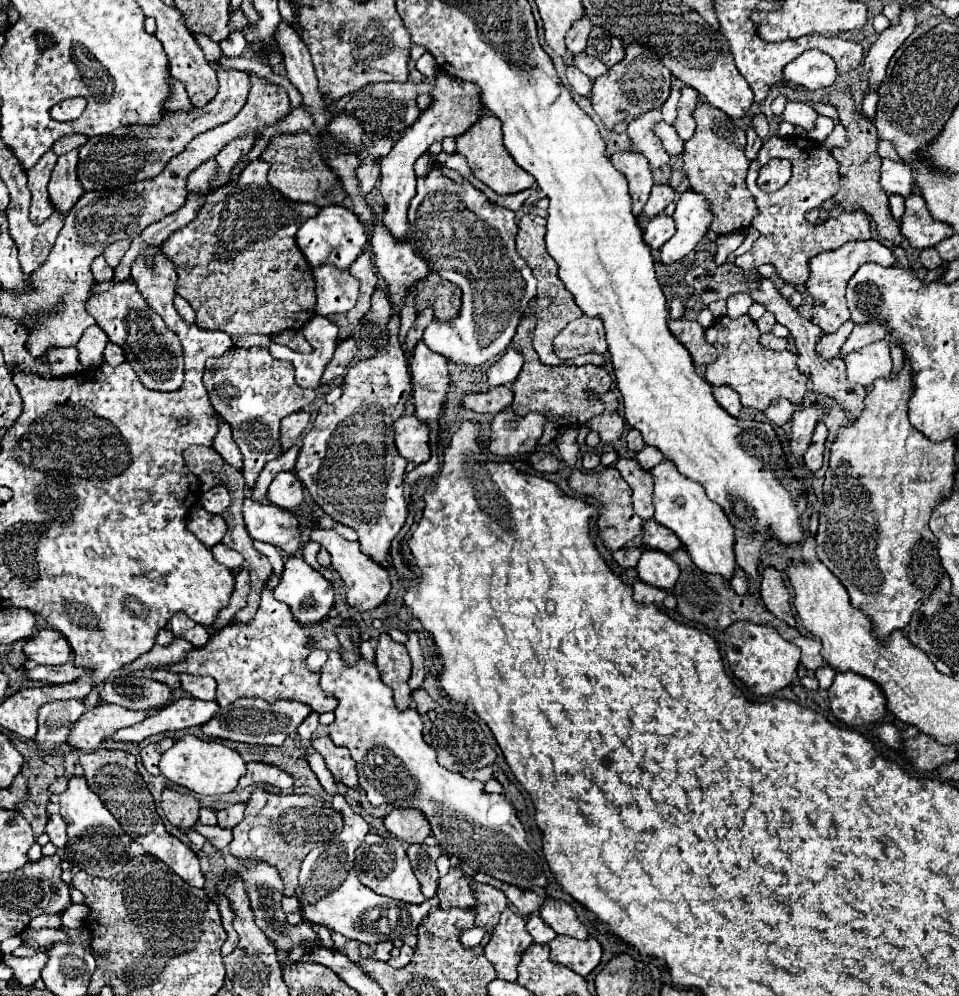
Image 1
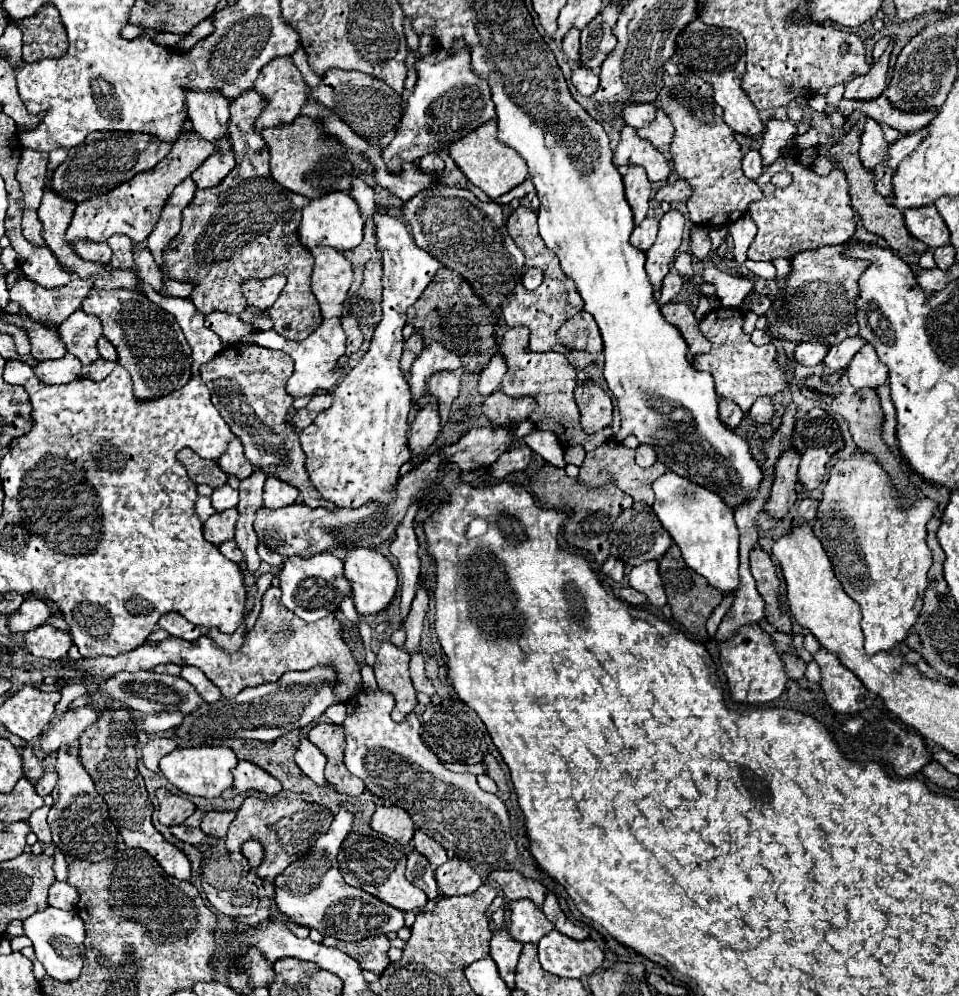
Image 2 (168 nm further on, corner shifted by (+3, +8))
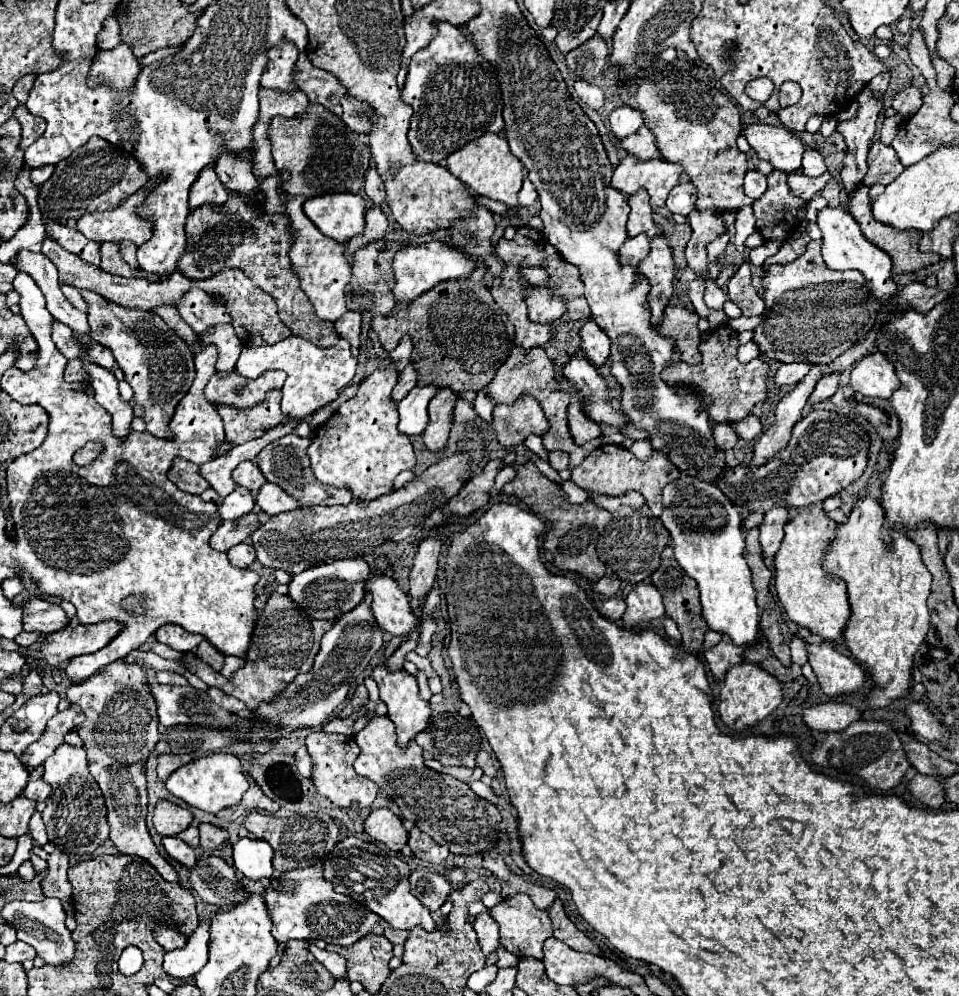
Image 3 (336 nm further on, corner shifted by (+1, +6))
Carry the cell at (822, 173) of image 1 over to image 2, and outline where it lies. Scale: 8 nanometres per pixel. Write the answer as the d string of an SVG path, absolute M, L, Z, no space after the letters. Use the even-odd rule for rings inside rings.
M780 155L772 165L762 169L762 175L756 179L764 197L758 203L752 203L748 213L754 219L758 233L748 249L750 261L774 261L788 259L806 249L820 249L824 245L836 245L850 241L856 233L854 209L850 205L848 181L846 174L838 163L834 163L828 175L818 175L810 165L802 165L798 157ZM778 171L788 171L792 175L792 183L784 189L772 185L772 175Z

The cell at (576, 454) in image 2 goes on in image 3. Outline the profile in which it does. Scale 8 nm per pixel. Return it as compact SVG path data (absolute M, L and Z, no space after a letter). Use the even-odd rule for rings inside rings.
M564 451L548 453L548 463L550 463L550 467L556 469L556 471L564 471L564 469L568 469L568 457L564 455Z

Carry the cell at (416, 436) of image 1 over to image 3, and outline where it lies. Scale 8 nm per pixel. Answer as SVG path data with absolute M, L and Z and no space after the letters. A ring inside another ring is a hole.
M442 387L436 391L436 395L432 397L432 401L428 405L430 423L422 437L424 437L426 447L434 453L444 449L444 445L448 441L456 399L458 399L458 393L454 393L450 387Z

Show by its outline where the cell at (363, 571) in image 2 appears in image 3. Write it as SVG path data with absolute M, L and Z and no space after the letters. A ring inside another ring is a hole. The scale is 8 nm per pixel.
M370 575L366 591L372 593L372 613L380 629L394 637L410 639L418 627L418 615L412 611L406 593L388 575Z

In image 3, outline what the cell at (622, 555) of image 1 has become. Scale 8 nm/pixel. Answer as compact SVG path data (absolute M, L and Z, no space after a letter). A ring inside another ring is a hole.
M606 575L602 581L592 585L592 591L600 593L600 595L606 595L606 597L612 597L612 595L616 595L618 587L620 587L620 581L614 575Z

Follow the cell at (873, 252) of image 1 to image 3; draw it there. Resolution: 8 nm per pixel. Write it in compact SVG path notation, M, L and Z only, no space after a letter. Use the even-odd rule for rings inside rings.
M810 241L796 261L764 267L762 299L766 311L752 341L768 359L778 363L832 363L876 323L880 303L864 285L864 275L860 271L828 271L820 247L820 241Z

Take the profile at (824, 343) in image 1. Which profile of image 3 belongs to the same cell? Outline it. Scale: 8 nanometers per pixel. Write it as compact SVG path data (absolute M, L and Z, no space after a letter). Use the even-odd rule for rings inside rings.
M790 363L790 365L782 365L776 375L774 375L774 383L776 387L784 387L784 385L796 385L798 381L804 379L804 375L810 371L812 365L808 363Z

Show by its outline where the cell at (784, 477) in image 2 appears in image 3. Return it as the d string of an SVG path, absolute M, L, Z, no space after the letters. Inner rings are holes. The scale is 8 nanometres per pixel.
M772 507L770 511L764 513L764 523L760 525L760 547L762 547L762 557L766 561L772 559L780 549L786 521L788 521L786 507Z

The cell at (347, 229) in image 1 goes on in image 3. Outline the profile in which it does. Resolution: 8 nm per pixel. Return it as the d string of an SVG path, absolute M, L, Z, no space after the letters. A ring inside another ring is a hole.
M328 193L310 197L304 203L308 219L330 239L346 243L364 229L366 201L352 193Z

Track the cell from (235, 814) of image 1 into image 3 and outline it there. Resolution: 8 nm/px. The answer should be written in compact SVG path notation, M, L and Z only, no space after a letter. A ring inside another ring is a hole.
M210 823L198 825L198 831L200 831L200 845L204 849L218 847L218 845L222 845L228 839L228 833L224 829L218 829L218 827L210 825Z

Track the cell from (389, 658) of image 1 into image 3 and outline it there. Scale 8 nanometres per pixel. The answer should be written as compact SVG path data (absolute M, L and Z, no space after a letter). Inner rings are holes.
M384 665L374 667L372 671L372 679L378 683L380 689L380 699L388 705L388 717L396 727L396 735L398 735L398 745L400 747L408 747L410 741L428 727L428 719L432 715L430 703L426 703L420 695L418 695L418 683L414 675L408 675L406 671L396 671L396 673L388 673L388 669Z

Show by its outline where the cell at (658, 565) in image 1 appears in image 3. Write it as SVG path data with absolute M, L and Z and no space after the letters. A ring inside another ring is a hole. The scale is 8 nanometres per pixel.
M638 583L626 597L626 611L622 621L626 627L638 627L640 623L658 619L664 615L662 597L650 583Z

